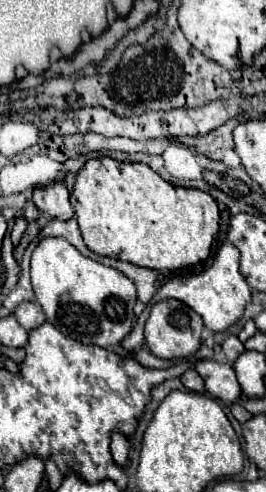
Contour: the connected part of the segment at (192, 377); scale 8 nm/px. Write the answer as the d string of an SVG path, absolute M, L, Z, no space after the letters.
M187 370L187 372L181 376L181 382L183 382L189 390L193 390L193 392L205 392L205 382L203 382L203 378L201 378L195 370Z

